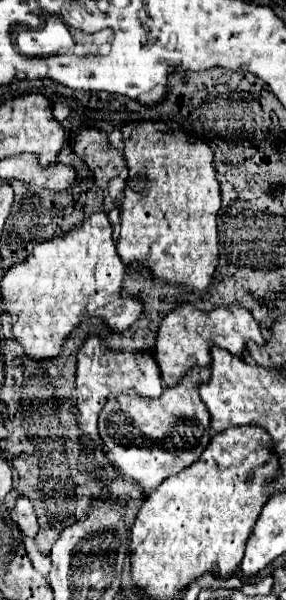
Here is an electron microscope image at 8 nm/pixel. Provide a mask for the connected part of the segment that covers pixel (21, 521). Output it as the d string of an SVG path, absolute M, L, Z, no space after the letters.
M18 498L16 500L16 524L22 528L22 532L30 538L36 536L38 532L38 522L36 522L36 514L34 514L34 508L32 508L32 502L28 498Z

